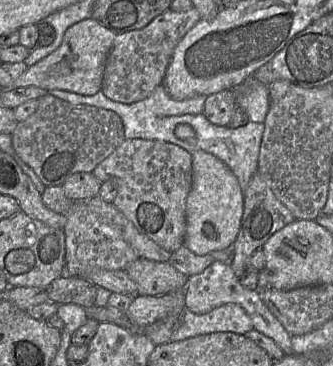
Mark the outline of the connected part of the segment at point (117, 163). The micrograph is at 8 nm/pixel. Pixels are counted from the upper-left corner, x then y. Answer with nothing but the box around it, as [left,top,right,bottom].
[92,139,192,253]

